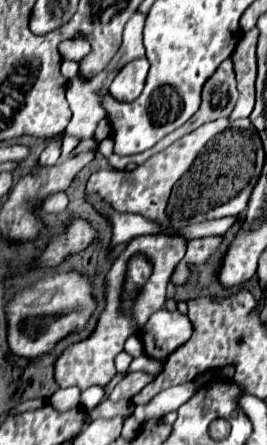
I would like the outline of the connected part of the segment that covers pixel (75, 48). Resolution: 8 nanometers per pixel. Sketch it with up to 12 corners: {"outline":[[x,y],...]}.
{"outline":[[86,39],[60,43],[60,55],[80,63],[88,55]]}

